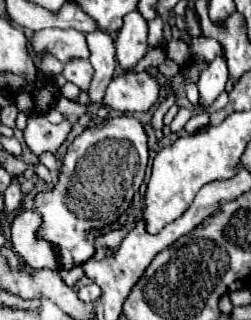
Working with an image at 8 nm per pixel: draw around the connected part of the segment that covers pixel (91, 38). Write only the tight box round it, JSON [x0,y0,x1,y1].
[86,30,116,102]

